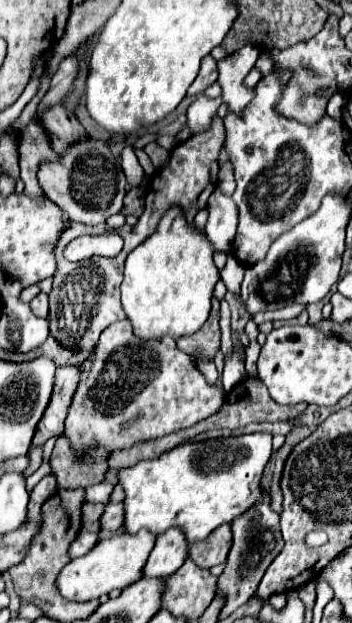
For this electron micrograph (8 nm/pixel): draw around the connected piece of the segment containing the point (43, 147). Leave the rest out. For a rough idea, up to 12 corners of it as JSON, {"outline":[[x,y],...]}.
{"outline":[[38,119],[20,135],[20,177],[28,197],[44,193],[36,181],[42,161],[58,153]]}

